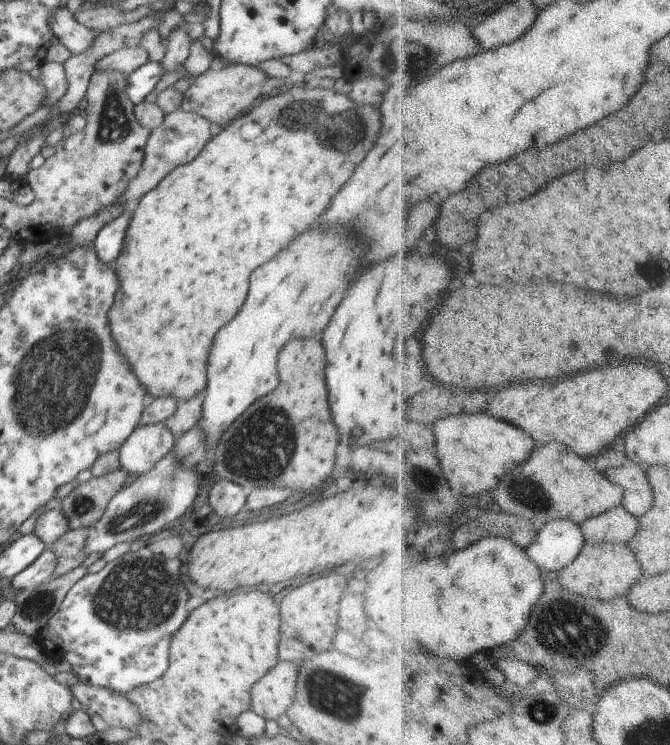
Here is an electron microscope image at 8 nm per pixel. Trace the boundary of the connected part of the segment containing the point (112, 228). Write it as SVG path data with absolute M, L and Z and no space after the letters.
M124 212L116 220L110 222L108 226L104 226L100 230L100 233L92 244L100 262L109 265L114 263L118 254L120 254L122 244L124 244L124 236L126 236L130 220L132 220L132 213Z

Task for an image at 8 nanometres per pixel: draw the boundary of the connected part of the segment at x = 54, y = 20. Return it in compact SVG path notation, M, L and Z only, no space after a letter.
M64 5L56 8L52 16L48 18L48 26L52 28L54 37L58 38L61 44L74 56L86 52L94 44L97 33L85 28L74 20L74 14Z

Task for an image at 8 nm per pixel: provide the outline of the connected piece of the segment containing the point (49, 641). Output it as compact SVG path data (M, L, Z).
M143 548L144 554L134 556L134 554L125 554L115 561L107 563L98 573L87 573L83 578L80 578L74 586L70 588L68 594L60 606L60 610L50 618L50 622L45 628L42 628L42 640L44 640L43 652L52 659L66 660L72 666L72 673L84 684L92 684L93 686L102 686L102 688L110 688L120 693L128 693L148 682L155 682L156 678L160 678L166 668L168 668L168 644L170 644L170 636L182 626L182 622L188 618L188 610L186 610L186 600L189 598L186 586L178 576L178 559L166 559L163 555L156 554L152 556L152 552L148 548Z

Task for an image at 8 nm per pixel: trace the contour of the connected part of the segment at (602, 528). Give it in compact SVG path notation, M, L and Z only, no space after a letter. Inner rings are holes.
M619 507L583 525L587 541L592 543L631 544L638 535L641 520L625 507Z

